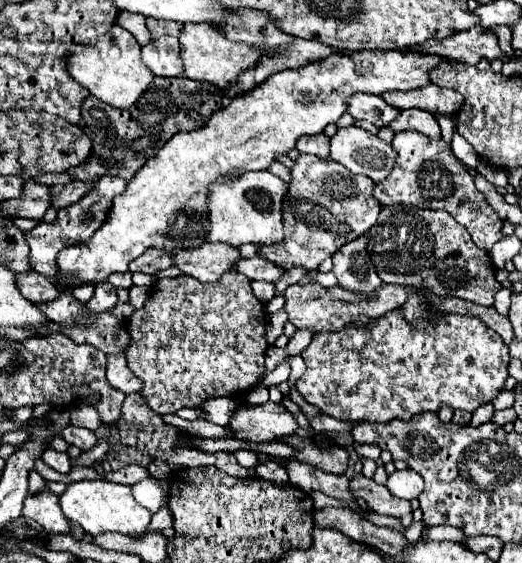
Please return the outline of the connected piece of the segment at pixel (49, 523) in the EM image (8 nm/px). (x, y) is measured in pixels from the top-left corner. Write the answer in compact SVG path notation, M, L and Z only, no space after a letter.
M45 486L35 496L25 498L23 516L41 524L49 534L69 534L69 522L61 512L59 496L55 496L49 486Z

